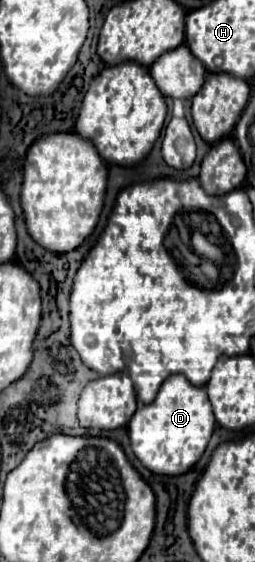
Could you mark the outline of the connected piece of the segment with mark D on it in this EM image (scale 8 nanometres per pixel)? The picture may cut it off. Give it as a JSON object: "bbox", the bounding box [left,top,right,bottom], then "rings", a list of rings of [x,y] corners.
{"bbox":[129,374,215,476],"rings":[[[171,374],[159,388],[151,404],[139,404],[137,414],[129,422],[129,438],[135,456],[155,474],[177,476],[191,470],[201,458],[215,430],[213,408],[205,394],[205,386],[191,384],[183,374]]]}

